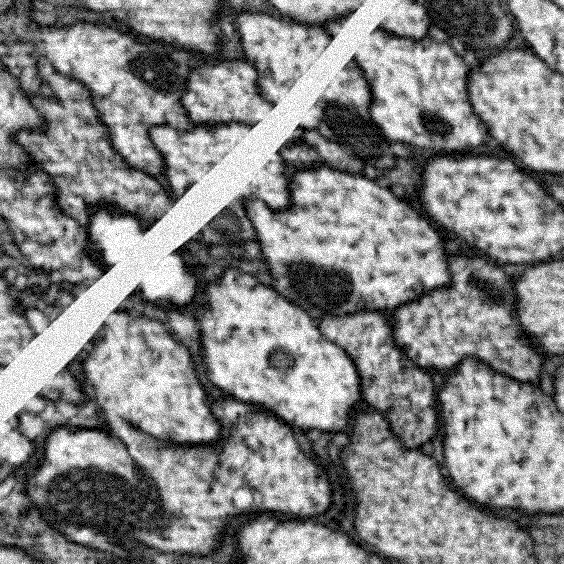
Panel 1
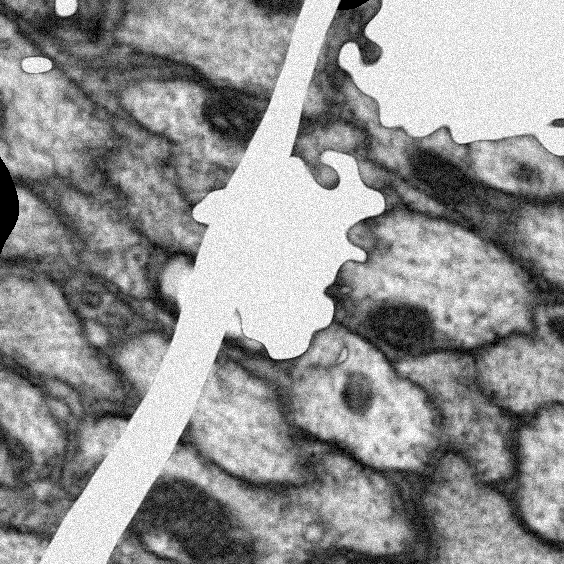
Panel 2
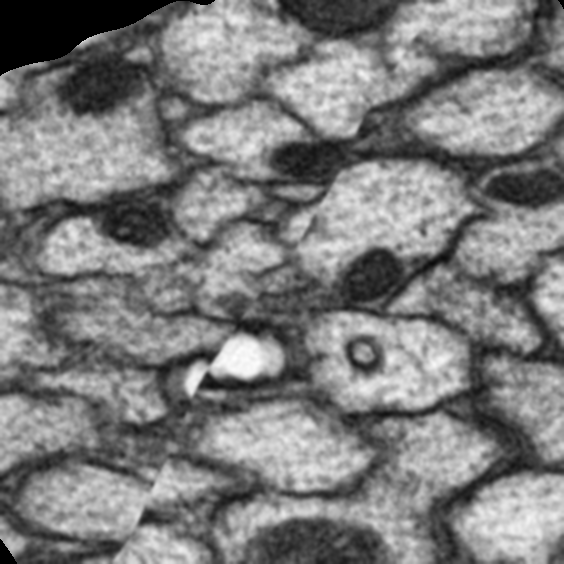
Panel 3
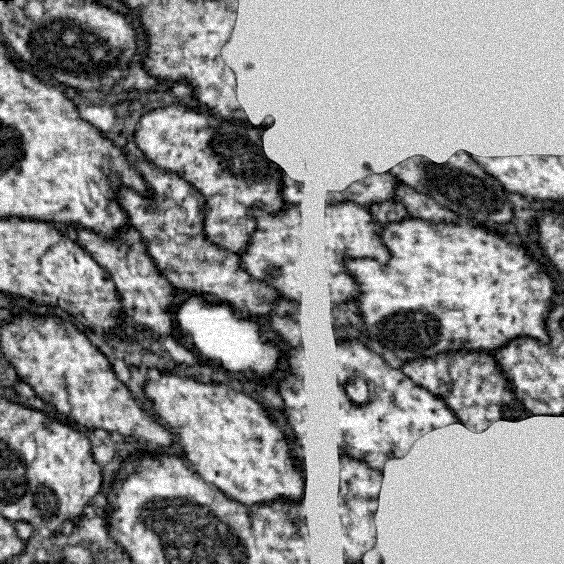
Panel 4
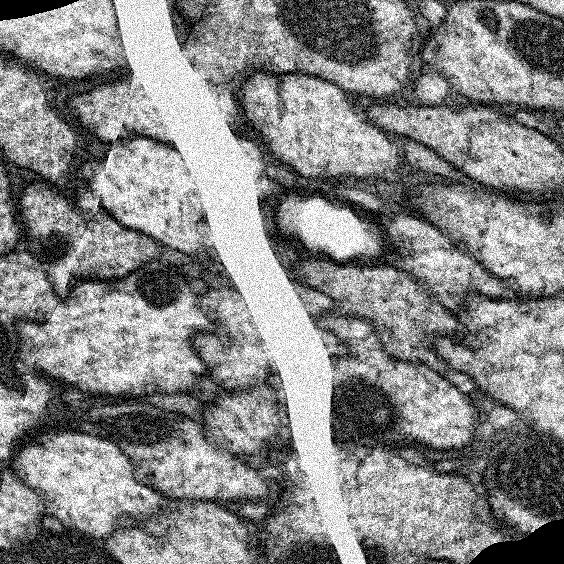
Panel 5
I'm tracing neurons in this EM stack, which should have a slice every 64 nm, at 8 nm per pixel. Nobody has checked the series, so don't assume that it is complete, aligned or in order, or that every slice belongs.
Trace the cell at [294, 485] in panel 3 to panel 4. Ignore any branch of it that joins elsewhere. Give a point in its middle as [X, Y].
[230, 441]

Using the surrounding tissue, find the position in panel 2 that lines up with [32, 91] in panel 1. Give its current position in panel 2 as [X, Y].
[99, 106]

